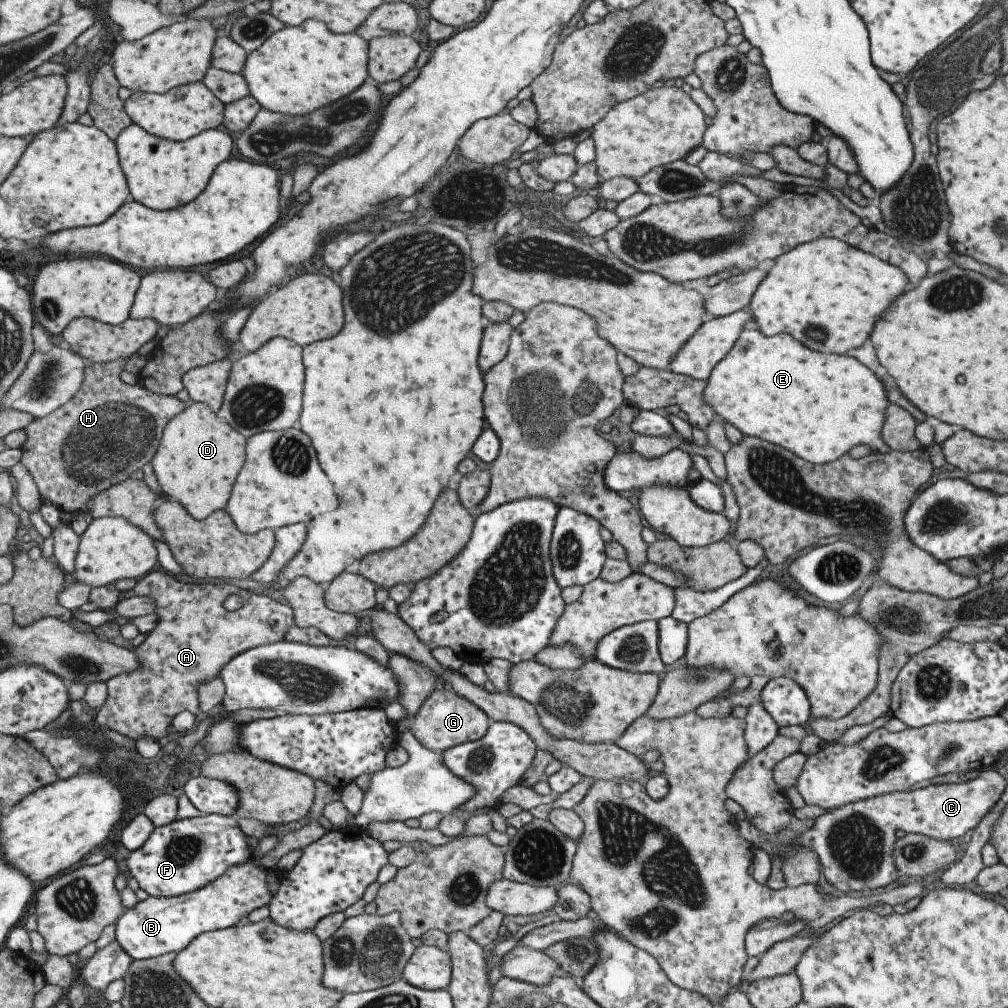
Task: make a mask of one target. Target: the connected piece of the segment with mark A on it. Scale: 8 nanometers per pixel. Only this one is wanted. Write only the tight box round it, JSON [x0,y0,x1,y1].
[94,570,294,741]

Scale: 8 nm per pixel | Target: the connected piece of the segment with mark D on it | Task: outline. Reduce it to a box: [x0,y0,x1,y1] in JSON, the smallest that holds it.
[149,402,246,520]

